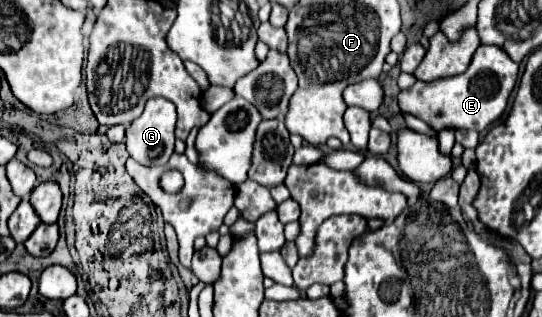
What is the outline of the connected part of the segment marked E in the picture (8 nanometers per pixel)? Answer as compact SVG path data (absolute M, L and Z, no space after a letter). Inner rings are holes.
M479 46L465 74L443 78L431 84L415 82L411 88L399 92L399 108L403 114L411 114L427 122L437 132L443 128L465 128L483 132L503 116L509 96L517 84L517 74L519 66L501 48Z

